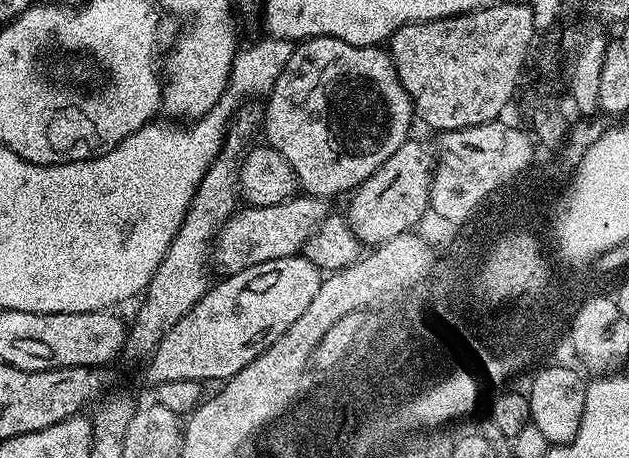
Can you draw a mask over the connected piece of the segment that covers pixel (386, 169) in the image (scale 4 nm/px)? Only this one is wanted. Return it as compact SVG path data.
M409 139L397 147L397 151L350 194L345 216L364 246L384 245L397 235L410 233L431 204L433 153L415 140Z

